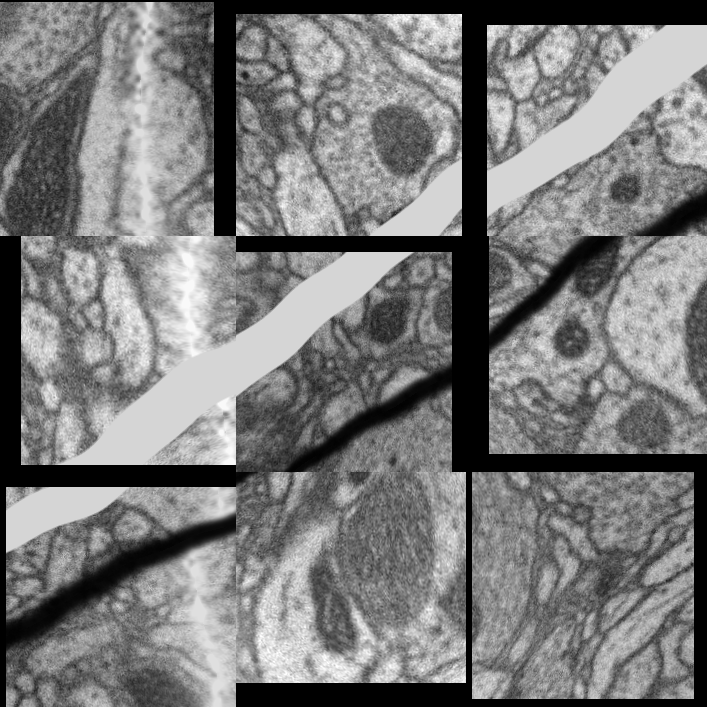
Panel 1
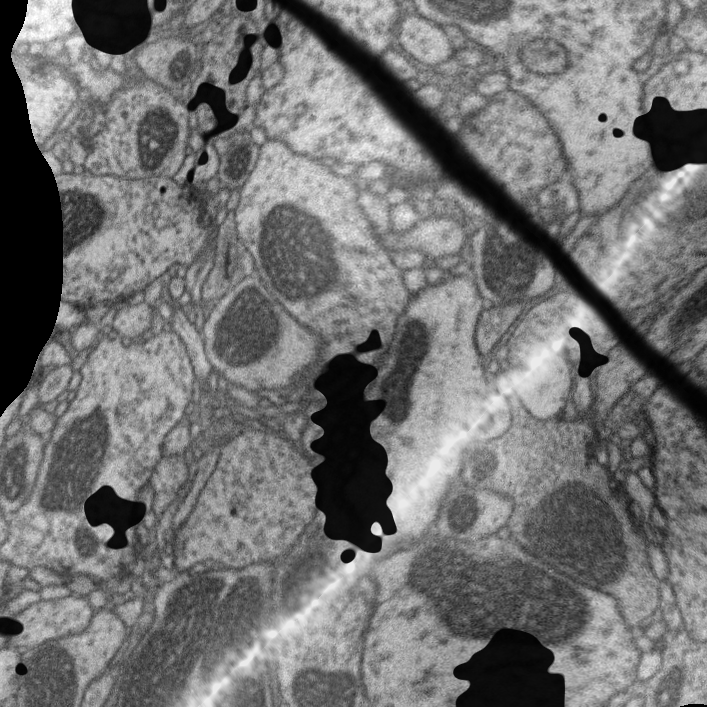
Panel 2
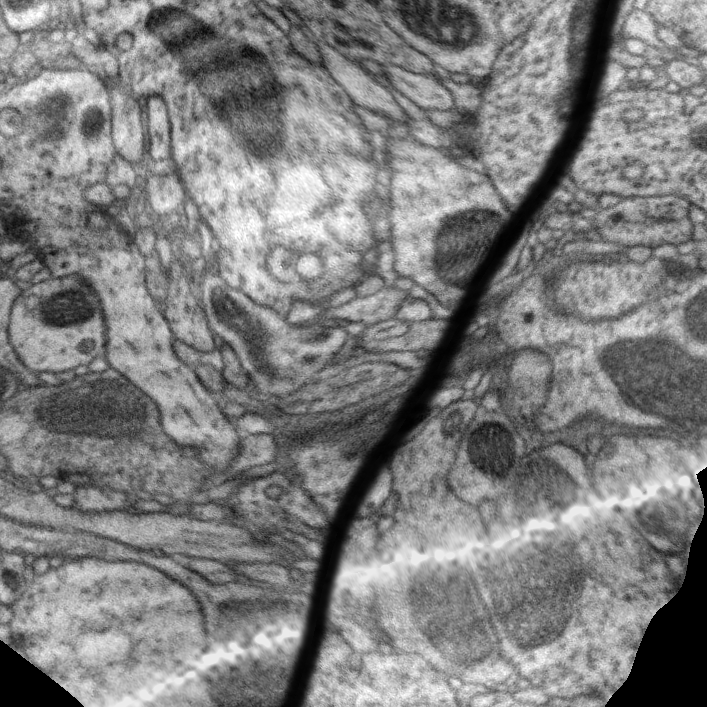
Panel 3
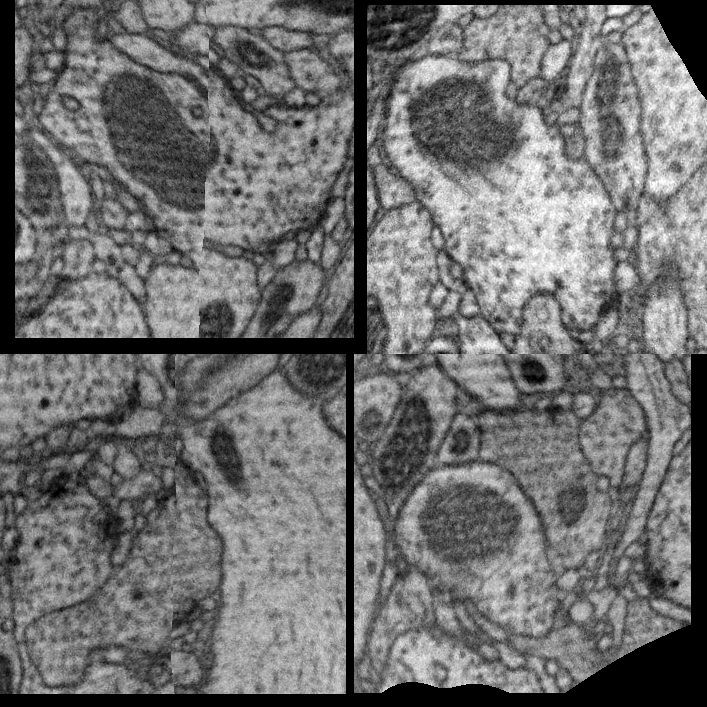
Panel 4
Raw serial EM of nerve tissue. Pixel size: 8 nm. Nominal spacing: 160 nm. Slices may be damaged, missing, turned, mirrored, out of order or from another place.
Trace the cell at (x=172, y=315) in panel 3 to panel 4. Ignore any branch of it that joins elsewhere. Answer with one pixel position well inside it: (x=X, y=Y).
(x=307, y=70)

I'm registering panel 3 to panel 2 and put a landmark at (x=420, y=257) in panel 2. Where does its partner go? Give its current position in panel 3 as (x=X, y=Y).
(x=392, y=307)

